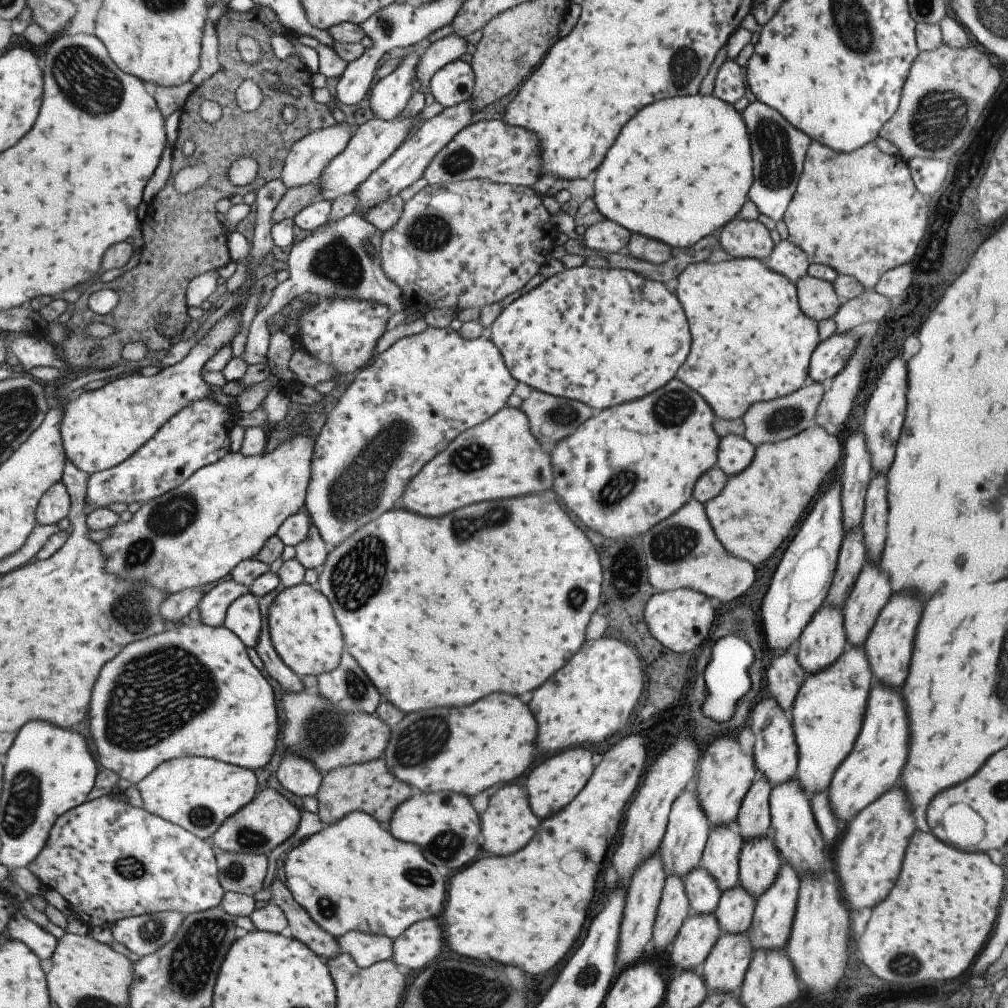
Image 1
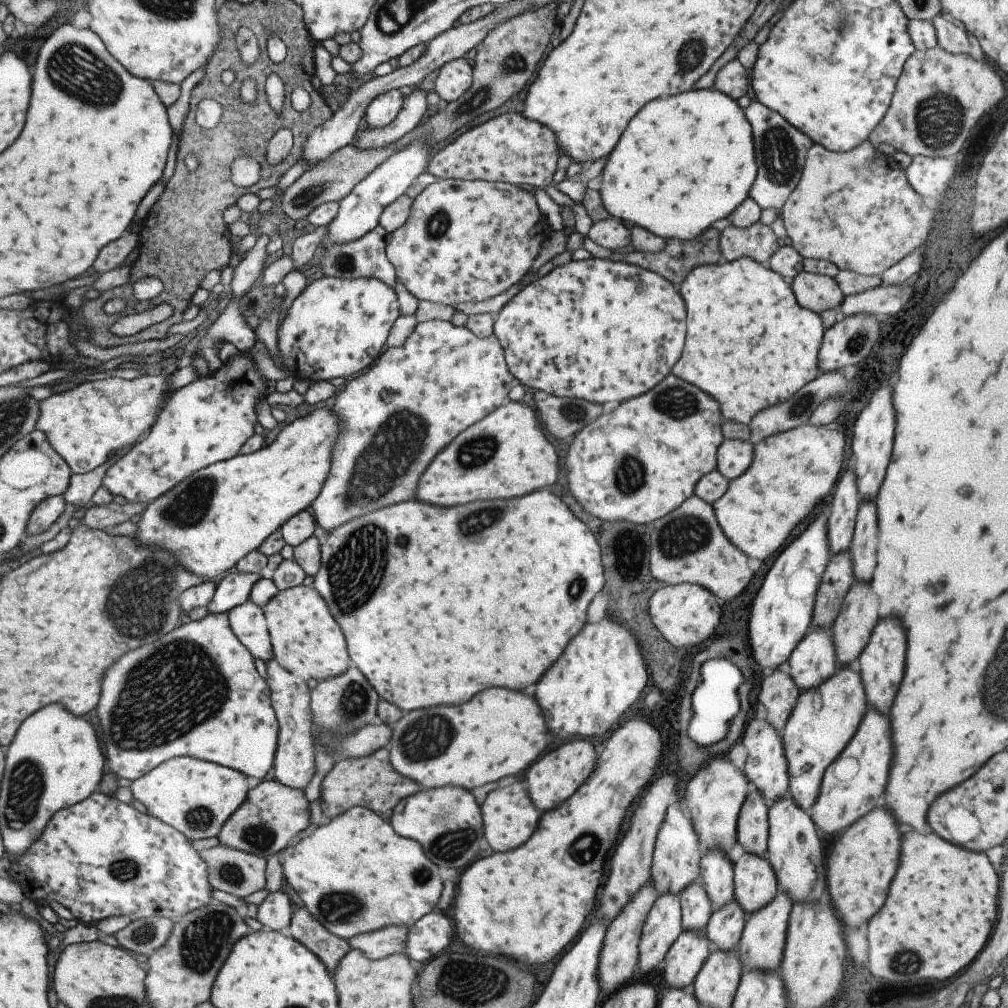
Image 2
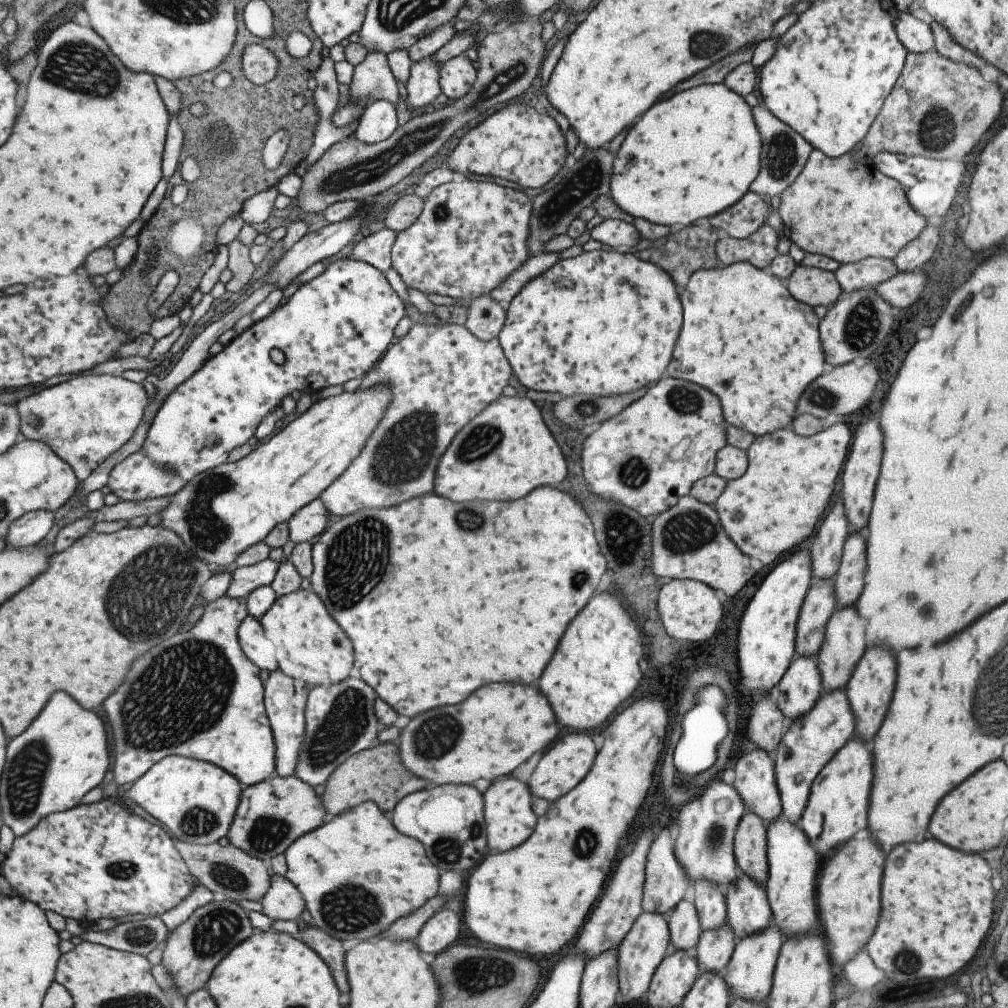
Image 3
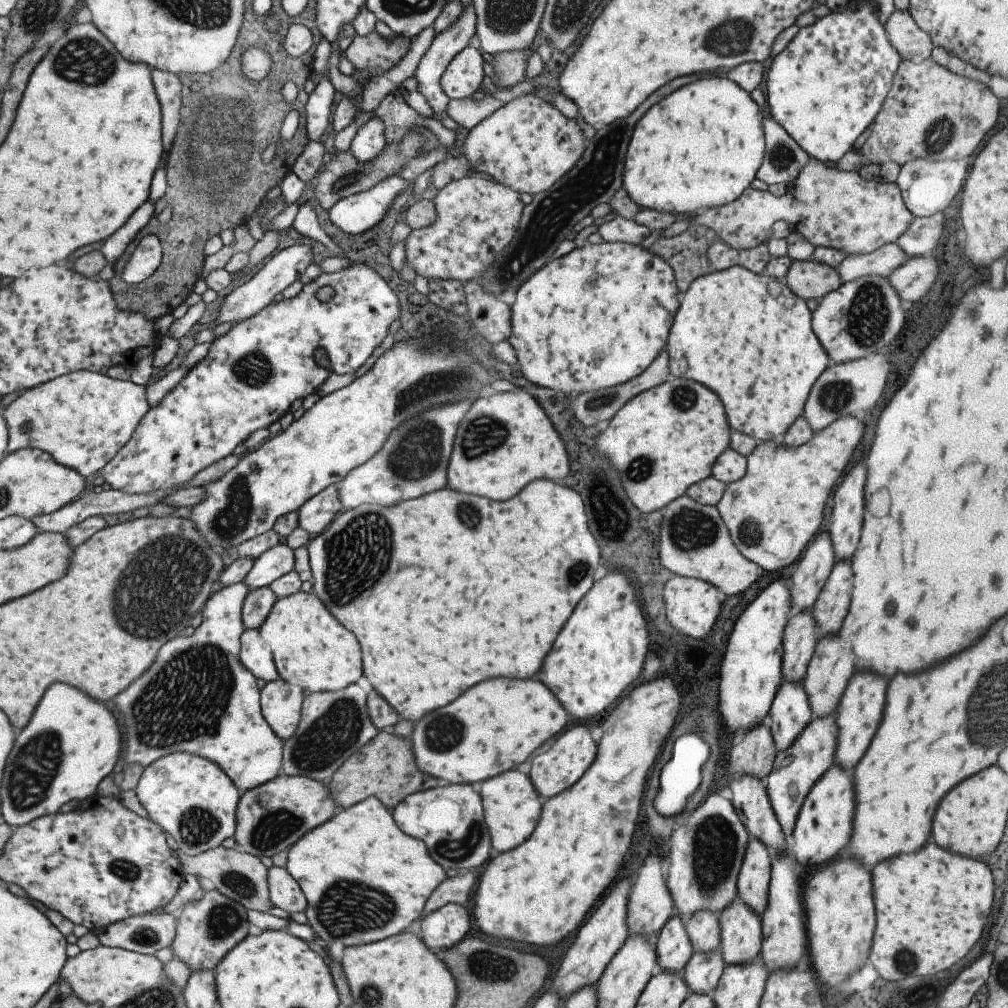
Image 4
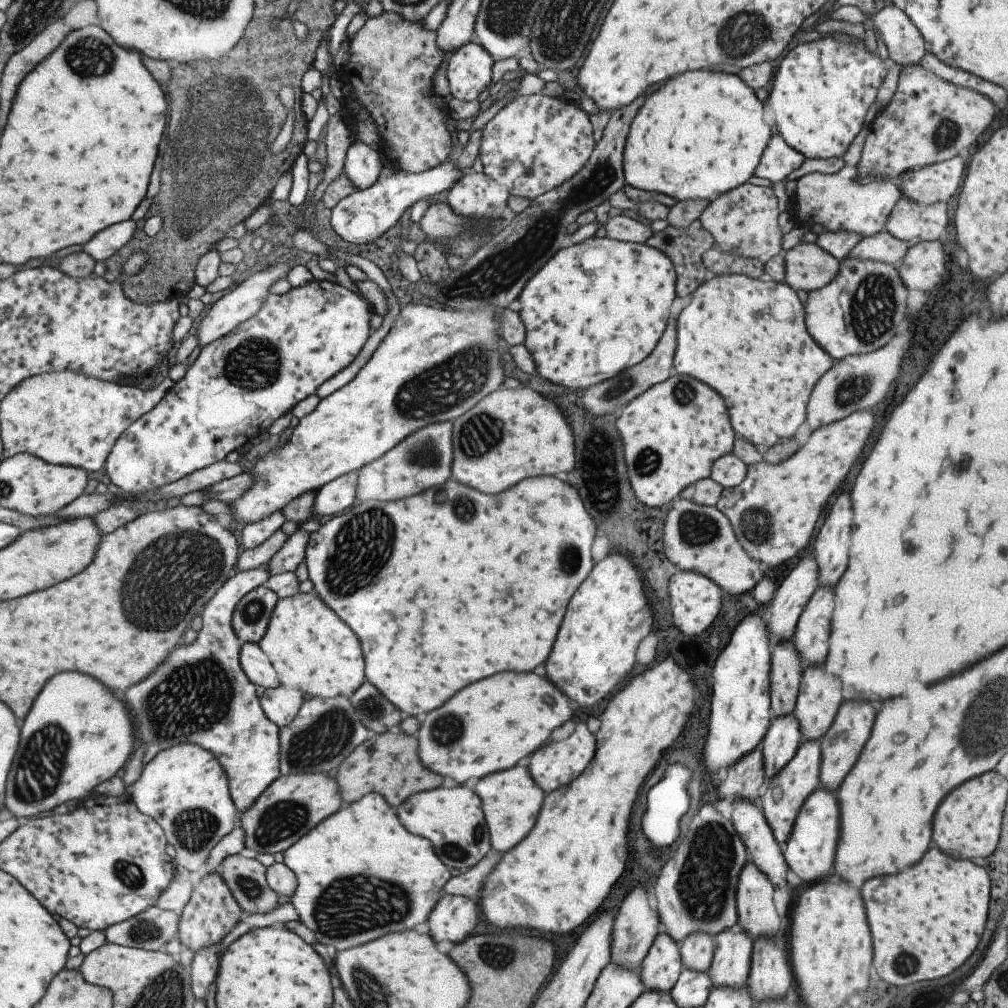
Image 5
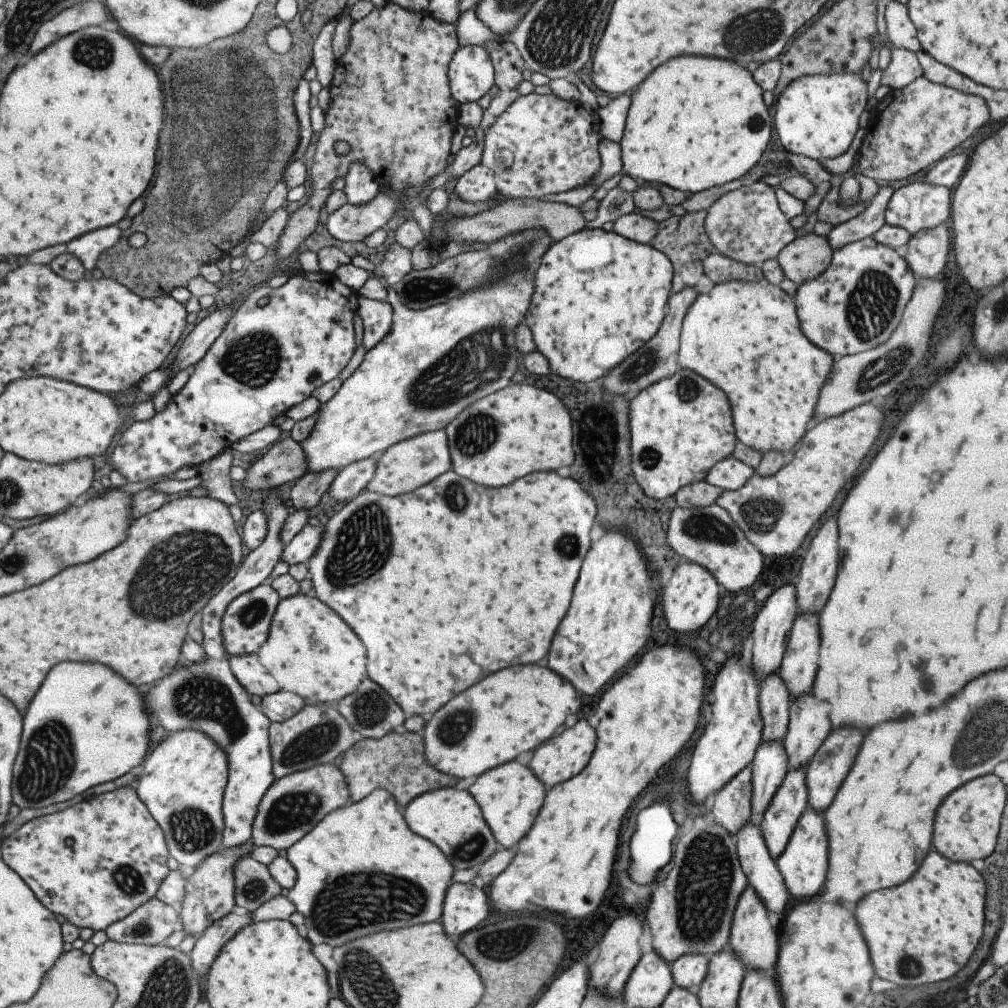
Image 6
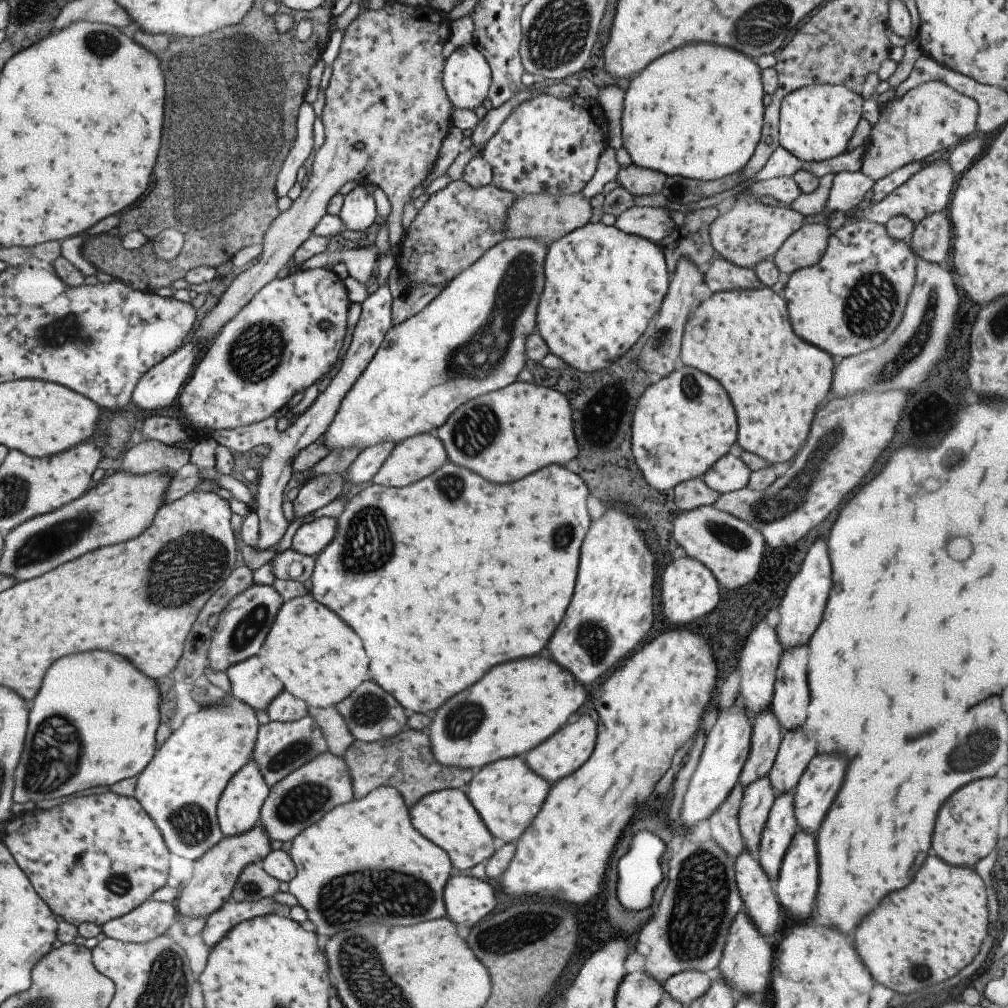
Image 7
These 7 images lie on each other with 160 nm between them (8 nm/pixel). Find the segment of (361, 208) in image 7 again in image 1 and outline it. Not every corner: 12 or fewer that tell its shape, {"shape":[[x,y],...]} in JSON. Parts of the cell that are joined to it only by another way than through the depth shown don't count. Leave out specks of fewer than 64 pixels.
{"shape":[[418,56],[400,58],[373,84],[368,101],[375,118],[395,119],[413,93]]}

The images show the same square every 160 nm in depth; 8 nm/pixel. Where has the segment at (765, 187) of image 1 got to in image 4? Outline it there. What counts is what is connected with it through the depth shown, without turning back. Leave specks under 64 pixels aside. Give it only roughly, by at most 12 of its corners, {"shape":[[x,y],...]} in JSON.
{"shape":[[764,114],[756,178],[791,184],[810,156]]}

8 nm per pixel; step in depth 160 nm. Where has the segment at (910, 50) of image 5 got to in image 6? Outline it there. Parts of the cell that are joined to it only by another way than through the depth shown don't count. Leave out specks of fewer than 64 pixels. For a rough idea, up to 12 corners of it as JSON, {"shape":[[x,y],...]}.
{"shape":[[907,7],[884,8],[885,38],[897,48],[921,50]]}

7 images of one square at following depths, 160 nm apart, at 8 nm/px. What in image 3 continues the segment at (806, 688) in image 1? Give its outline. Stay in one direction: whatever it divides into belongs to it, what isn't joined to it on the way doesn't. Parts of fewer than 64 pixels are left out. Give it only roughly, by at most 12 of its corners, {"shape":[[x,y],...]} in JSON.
{"shape":[[843,689],[821,693],[773,752],[795,825],[819,771],[854,734]]}

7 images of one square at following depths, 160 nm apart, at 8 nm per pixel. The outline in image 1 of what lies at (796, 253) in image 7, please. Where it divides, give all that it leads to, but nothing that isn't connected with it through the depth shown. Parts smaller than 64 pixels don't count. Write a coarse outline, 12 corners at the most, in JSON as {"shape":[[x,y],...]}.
{"shape":[[805,274],[798,307],[814,321],[833,318],[841,301],[832,283]]}

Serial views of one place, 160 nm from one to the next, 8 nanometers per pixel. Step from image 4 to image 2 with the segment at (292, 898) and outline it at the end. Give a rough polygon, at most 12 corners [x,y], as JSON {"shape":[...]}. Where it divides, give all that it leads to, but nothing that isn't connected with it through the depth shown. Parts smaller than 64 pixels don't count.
{"shape":[[285,892],[267,894],[255,919],[278,931],[290,923],[292,905]]}

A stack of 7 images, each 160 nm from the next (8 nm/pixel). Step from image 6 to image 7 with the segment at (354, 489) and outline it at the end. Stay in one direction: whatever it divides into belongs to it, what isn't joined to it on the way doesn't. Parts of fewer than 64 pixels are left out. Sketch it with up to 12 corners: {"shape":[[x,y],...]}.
{"shape":[[395,443],[361,450],[348,466],[352,486],[367,482],[379,470]]}

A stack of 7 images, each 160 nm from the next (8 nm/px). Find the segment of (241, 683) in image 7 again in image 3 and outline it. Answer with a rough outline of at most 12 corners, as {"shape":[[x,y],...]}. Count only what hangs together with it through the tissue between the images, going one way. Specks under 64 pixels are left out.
{"shape":[[247,614],[236,635],[259,670],[278,668],[273,645],[257,618]]}

